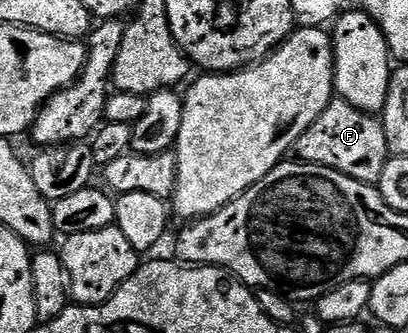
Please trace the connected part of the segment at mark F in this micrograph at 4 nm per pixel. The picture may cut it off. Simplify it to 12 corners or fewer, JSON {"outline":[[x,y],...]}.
{"outline":[[340,98],[298,138],[297,158],[377,184],[388,158],[381,118]]}

